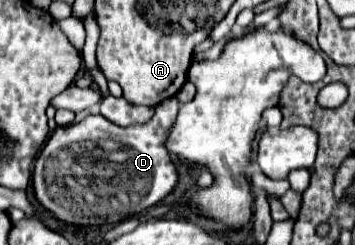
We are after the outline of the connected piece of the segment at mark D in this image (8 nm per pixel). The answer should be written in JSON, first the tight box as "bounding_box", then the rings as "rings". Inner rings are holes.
{"bounding_box":[33,96,179,226],"rings":[[[171,96],[171,98],[165,98],[155,108],[155,116],[145,124],[133,124],[133,126],[121,128],[105,120],[103,116],[93,114],[93,116],[87,116],[83,122],[57,128],[57,132],[49,136],[39,158],[35,160],[35,168],[33,168],[35,200],[53,218],[57,218],[63,224],[73,224],[73,226],[117,224],[125,218],[131,218],[133,214],[139,214],[155,206],[177,184],[177,172],[165,148],[165,140],[167,140],[171,124],[177,118],[177,110],[179,110],[179,100]]]}

